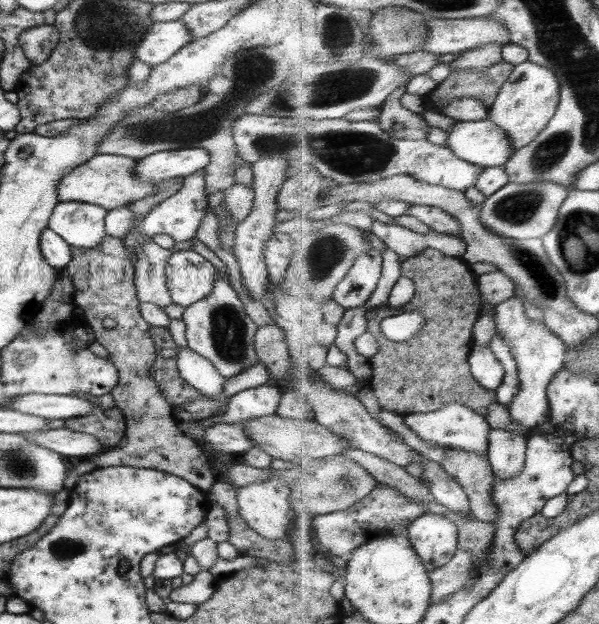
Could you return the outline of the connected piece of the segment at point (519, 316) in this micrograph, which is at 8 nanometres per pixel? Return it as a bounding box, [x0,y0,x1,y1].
[495,296,568,430]

